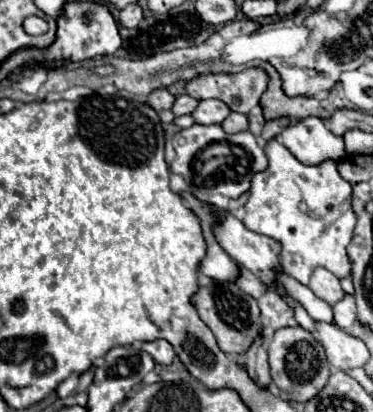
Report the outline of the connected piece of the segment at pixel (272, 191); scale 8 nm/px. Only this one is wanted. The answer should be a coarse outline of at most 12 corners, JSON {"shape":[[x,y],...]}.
{"shape":[[277,139],[245,226],[283,245],[283,271],[351,275],[357,215],[333,161]]}

